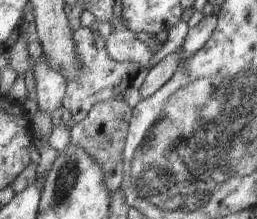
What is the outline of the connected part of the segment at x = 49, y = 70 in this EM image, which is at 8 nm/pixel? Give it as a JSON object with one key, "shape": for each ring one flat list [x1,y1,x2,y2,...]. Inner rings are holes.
{"shape":[[40,60,34,64,34,77,38,104,44,113,51,114,62,106,62,99,66,89,65,77,54,69,47,61]]}

